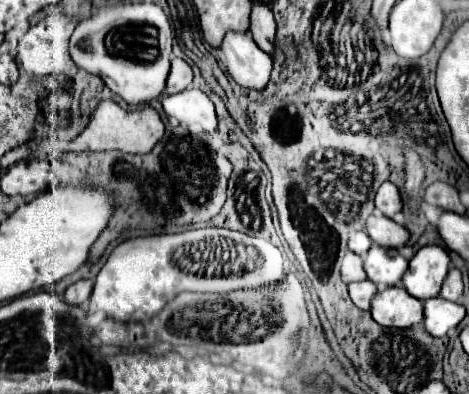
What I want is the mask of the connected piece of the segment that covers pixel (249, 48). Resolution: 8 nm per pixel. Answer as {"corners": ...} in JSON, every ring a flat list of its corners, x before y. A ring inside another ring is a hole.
{"corners":[[228,32,220,58,228,70,228,74,244,88,262,92,270,82,272,58,254,44,252,36,240,32]]}

